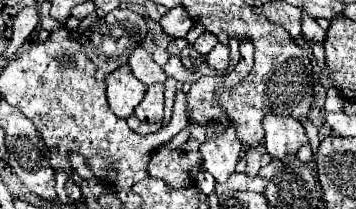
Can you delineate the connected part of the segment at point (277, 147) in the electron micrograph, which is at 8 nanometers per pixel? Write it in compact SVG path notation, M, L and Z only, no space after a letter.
M267 114L263 120L265 126L265 148L273 158L283 160L289 152L297 152L305 142L307 134L299 120L291 116Z

